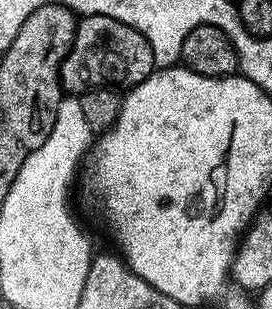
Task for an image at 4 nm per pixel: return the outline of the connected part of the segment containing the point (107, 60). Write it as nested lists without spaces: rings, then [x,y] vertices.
[[[80,16],[76,22],[74,42],[60,67],[60,86],[65,93],[79,94],[95,88],[130,90],[156,68],[150,42],[134,26],[118,22],[118,18]]]

